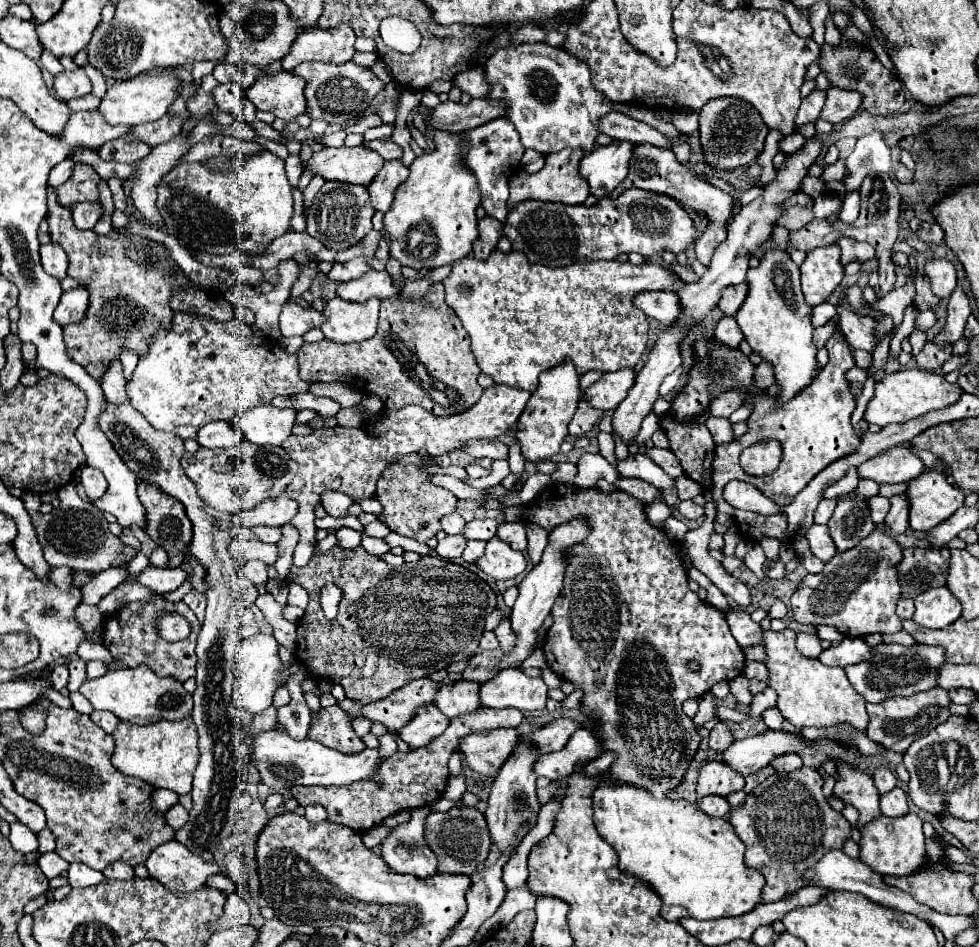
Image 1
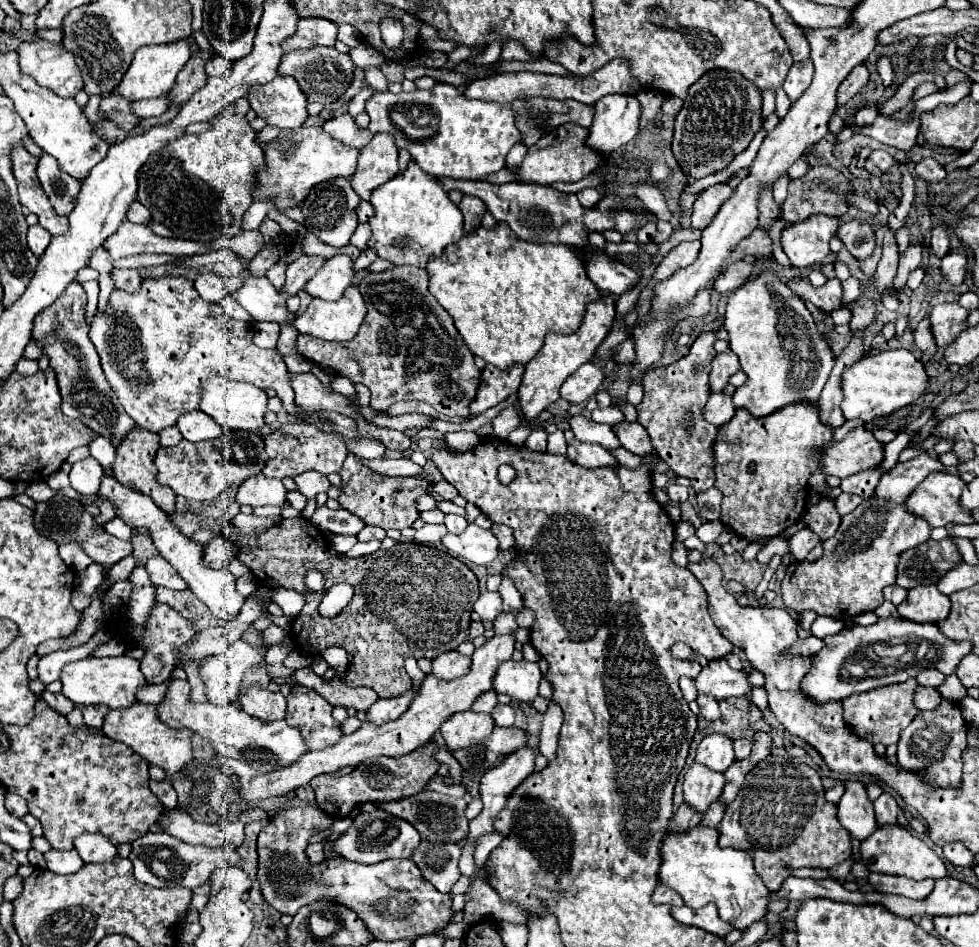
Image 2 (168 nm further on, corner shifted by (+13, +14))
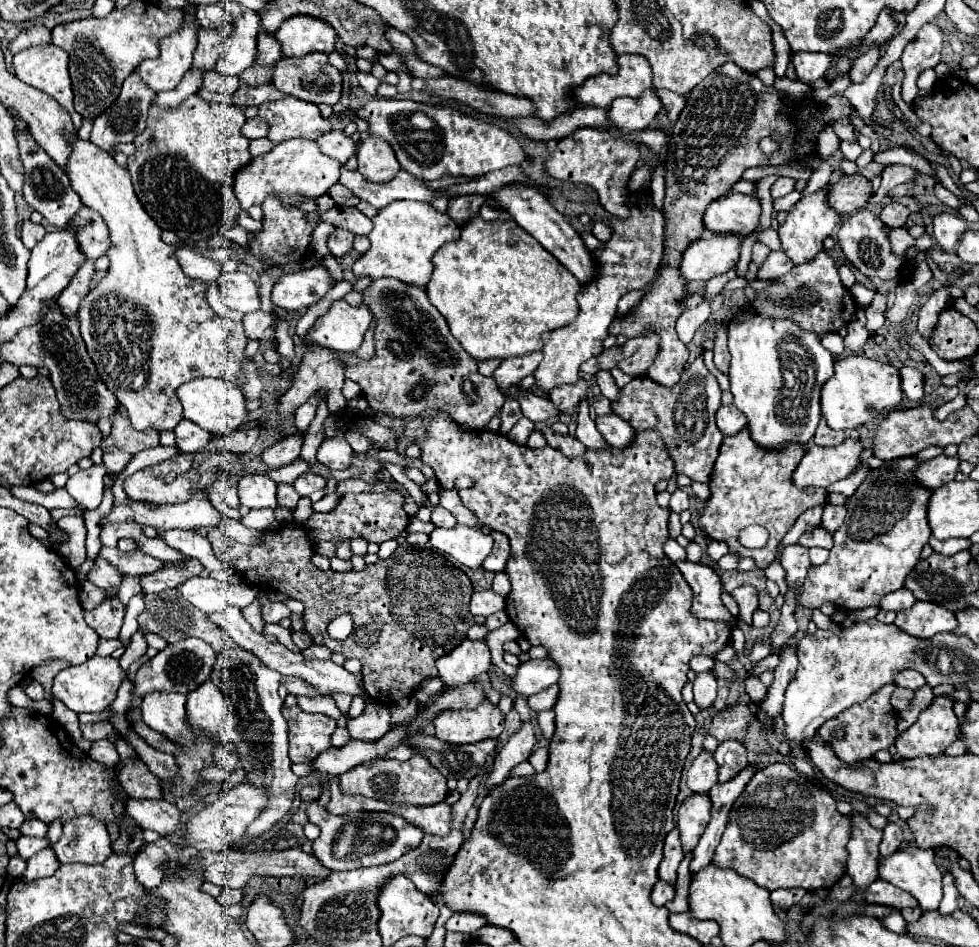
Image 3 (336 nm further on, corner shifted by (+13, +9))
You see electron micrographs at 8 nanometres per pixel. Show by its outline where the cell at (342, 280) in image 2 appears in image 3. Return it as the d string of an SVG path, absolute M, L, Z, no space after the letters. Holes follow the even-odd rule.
M324 267L282 275L272 289L272 303L286 311L298 311L320 301L330 289L330 273Z

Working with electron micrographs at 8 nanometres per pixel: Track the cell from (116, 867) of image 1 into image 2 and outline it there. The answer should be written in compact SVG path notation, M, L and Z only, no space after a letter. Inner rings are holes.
M84 834L74 840L74 848L84 862L108 862L118 856L116 846L102 834Z

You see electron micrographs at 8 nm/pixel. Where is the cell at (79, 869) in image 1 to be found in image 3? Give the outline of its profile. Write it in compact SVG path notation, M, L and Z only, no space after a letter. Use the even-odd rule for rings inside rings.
M50 847L42 849L40 853L36 853L34 857L28 859L28 867L24 871L26 879L40 879L40 877L50 877L56 873L56 869L60 867L60 863L56 861L56 855Z

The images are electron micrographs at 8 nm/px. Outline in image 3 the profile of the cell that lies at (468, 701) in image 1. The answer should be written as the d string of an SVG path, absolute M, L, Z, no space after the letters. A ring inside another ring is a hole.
M466 639L458 645L458 649L452 649L446 657L440 657L436 667L446 685L464 685L492 667L490 649L486 641Z

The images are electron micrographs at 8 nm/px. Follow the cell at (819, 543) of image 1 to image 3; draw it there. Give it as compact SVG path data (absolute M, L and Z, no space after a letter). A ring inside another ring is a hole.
M788 545L782 551L782 567L786 571L786 585L790 589L796 589L796 593L802 593L802 583L806 579L806 573L810 569L810 559L808 559L808 549L802 545Z

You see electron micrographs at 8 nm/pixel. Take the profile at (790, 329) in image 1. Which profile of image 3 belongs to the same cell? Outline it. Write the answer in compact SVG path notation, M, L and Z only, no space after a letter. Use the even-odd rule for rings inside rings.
M740 315L728 331L732 355L728 379L734 405L746 415L750 437L766 451L796 443L806 447L820 421L820 389L834 373L834 357L814 333L802 333L794 321Z

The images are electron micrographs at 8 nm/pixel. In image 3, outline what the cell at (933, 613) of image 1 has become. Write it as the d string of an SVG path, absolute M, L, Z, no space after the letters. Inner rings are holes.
M916 601L912 609L900 611L896 615L894 625L902 629L904 633L918 637L918 639L930 639L936 633L950 633L958 627L956 615L946 611L940 605L932 605L926 601Z

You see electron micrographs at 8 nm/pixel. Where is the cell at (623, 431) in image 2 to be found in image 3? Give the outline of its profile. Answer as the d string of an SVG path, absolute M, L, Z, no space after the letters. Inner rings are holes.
M614 413L598 415L594 421L596 421L596 429L600 431L600 435L606 439L610 447L622 449L630 445L630 441L634 439L634 429Z

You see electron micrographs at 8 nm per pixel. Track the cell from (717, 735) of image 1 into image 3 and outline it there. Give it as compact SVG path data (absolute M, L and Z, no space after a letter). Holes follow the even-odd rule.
M710 671L698 673L694 679L694 703L700 709L708 709L716 699L716 677Z

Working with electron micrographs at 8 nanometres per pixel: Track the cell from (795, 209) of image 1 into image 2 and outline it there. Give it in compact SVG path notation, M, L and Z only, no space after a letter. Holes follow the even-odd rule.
M826 164L812 166L806 172L806 176L790 180L788 198L782 204L782 218L788 222L802 222L812 214L828 214L828 216L842 218L848 210L848 204L844 202L844 194L848 194L848 192L850 192L850 186L848 186L848 180L844 178L842 172L838 172Z

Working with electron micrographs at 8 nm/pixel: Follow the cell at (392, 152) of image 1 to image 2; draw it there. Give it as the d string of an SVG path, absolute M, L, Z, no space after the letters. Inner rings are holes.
M342 114L342 116L330 118L324 124L324 130L332 138L336 138L336 140L348 144L348 146L354 146L354 148L364 148L374 136L374 132L370 132L368 128L358 128L350 114Z

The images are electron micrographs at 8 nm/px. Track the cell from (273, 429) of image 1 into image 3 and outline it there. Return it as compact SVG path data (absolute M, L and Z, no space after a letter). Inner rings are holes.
M194 379L188 381L178 389L178 399L184 409L184 419L194 421L202 429L216 433L216 435L230 435L238 431L244 425L244 419L248 415L246 411L246 399L242 391L224 379Z

